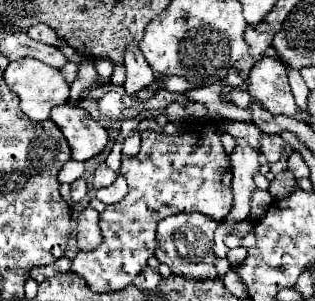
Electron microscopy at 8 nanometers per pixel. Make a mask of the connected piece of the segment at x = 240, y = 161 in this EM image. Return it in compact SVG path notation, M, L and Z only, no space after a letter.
M235 139L235 149L229 155L231 159L231 171L233 171L233 209L225 217L225 223L229 225L229 233L225 239L227 247L239 247L241 237L235 233L235 227L239 225L241 219L249 217L249 203L251 203L251 193L257 189L253 183L253 175L259 171L259 153L245 141L245 139Z

